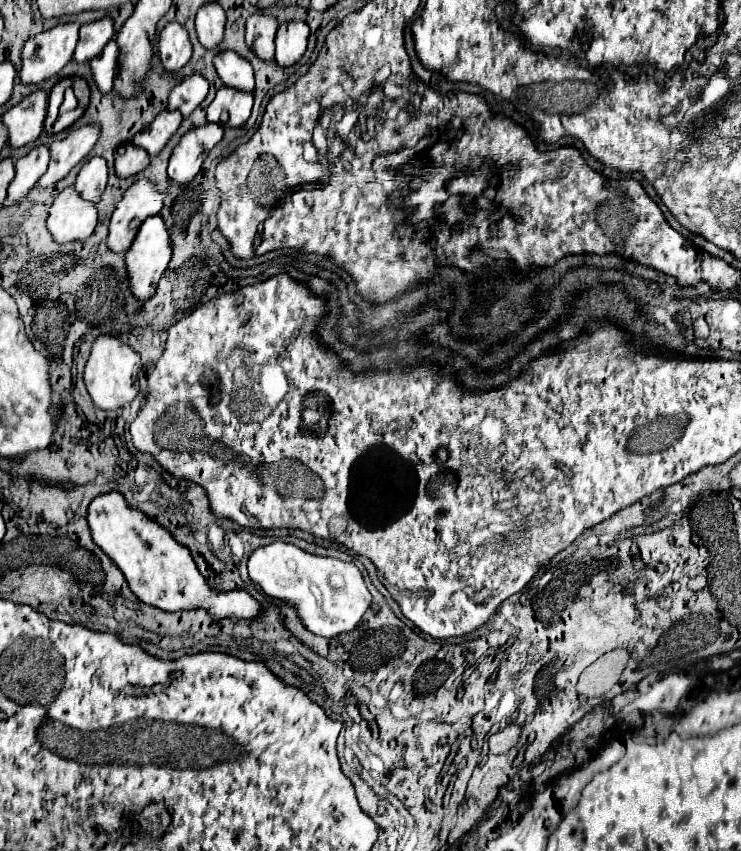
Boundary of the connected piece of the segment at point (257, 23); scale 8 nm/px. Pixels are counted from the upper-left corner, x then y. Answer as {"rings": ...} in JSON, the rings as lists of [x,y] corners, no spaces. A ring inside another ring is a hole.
{"rings":[[[253,14],[247,20],[247,28],[245,28],[247,46],[265,62],[273,60],[273,52],[275,52],[273,38],[277,28],[279,28],[279,22],[273,16]]]}

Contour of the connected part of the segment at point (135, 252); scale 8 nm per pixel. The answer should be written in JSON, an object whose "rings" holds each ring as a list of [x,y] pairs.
{"rings":[[[157,214],[157,216],[151,216],[149,220],[145,220],[141,224],[141,228],[139,228],[139,232],[137,232],[131,248],[125,254],[131,292],[137,296],[137,300],[145,300],[145,298],[149,298],[155,292],[155,286],[157,286],[161,274],[165,272],[169,260],[171,260],[171,252],[173,252],[171,238],[169,238],[169,232],[165,228],[163,218]]]}

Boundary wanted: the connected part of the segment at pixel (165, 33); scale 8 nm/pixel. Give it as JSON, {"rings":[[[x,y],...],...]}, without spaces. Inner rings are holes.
{"rings":[[[169,22],[159,34],[159,58],[167,72],[183,68],[191,60],[191,42],[179,22]]]}

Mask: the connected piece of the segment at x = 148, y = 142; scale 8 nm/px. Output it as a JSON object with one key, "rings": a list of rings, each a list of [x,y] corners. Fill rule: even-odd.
{"rings":[[[163,110],[153,118],[153,122],[143,132],[139,132],[133,138],[133,144],[147,150],[149,156],[155,156],[161,152],[161,148],[167,144],[167,140],[175,134],[181,120],[183,120],[183,116],[179,110],[173,110],[173,112]]]}

